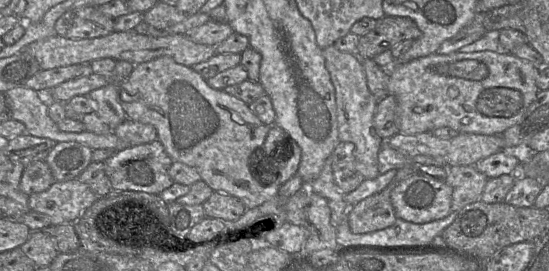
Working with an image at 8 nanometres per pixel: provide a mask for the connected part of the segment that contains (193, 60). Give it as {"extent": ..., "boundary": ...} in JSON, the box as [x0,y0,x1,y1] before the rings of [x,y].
{"extent":[23,30,217,70],"boundary":[[[135,30],[113,31],[106,36],[89,39],[69,39],[54,34],[29,44],[23,51],[30,53],[36,58],[41,70],[90,63],[102,58],[113,58],[116,61],[124,60],[138,65],[163,56],[170,57],[184,66],[192,67],[195,64],[208,60],[217,53],[214,46],[195,43],[185,34],[152,36],[139,34]]]}

